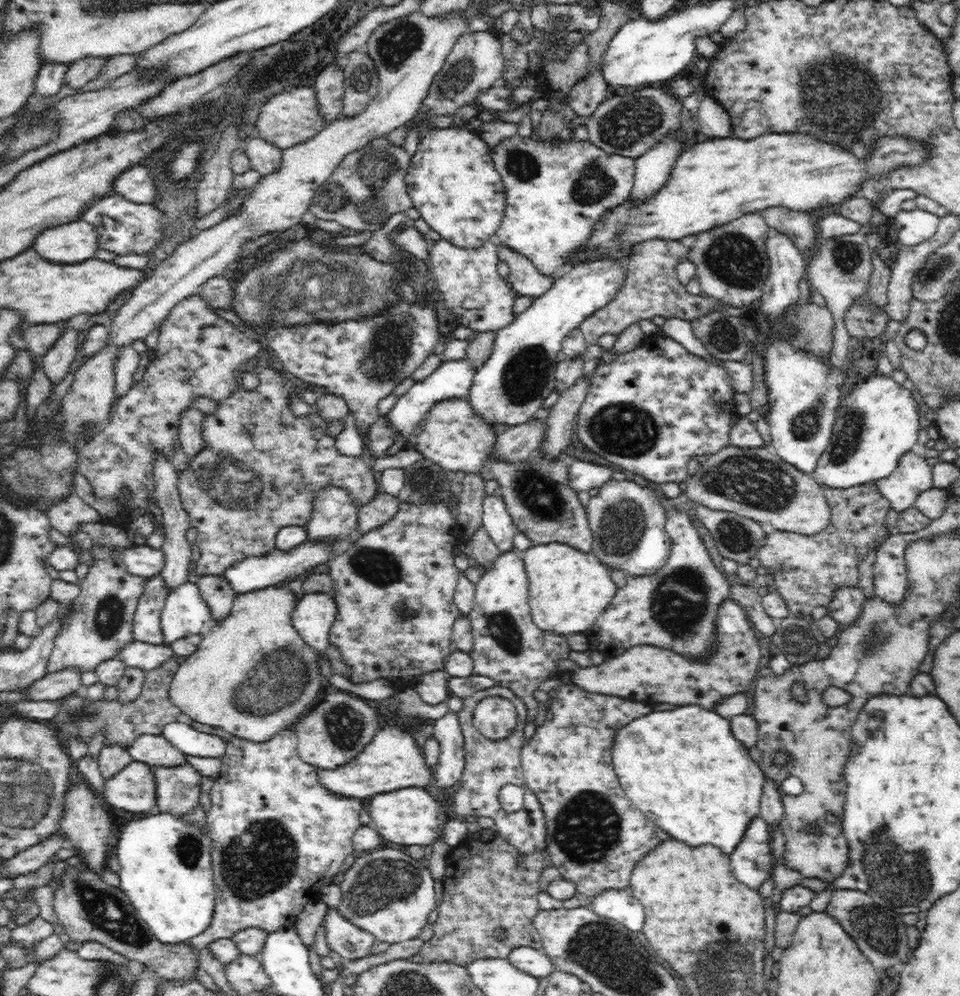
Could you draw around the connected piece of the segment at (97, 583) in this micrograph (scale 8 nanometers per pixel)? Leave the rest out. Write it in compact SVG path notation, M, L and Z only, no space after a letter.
M101 541L93 542L92 547L86 551L91 556L89 574L81 576L80 594L71 602L71 613L55 638L48 661L48 673L68 668L77 669L80 674L94 671L101 662L117 657L126 645L135 641L133 616L149 579L136 577L121 566L122 552L126 548L97 545L103 544Z

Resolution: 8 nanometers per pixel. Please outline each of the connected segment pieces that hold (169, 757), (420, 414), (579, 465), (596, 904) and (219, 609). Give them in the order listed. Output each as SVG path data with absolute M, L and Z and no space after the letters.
M161 734L140 735L128 747L128 752L134 761L144 762L152 767L172 768L187 763L187 756Z
M466 358L460 360L445 360L440 362L429 376L416 381L405 394L400 396L394 407L387 414L387 420L389 420L391 426L397 428L397 432L399 432L399 439L388 448L386 452L382 453L382 456L393 456L400 451L404 445L409 443L414 432L418 430L418 424L424 420L426 414L436 403L468 396L473 383L473 376L477 370L478 367L472 366L472 363Z
M576 459L569 464L569 483L577 492L594 492L605 482L612 479L612 469L604 465Z
M630 890L604 891L593 898L591 908L601 917L615 920L632 932L640 932L644 926L644 906Z
M204 575L195 583L207 603L215 623L226 619L236 602L238 594L222 575Z

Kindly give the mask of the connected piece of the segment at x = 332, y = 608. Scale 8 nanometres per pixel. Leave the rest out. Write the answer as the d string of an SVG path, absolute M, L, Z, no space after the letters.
M304 594L291 615L291 622L313 650L326 652L331 643L329 634L336 621L337 610L337 603L328 594Z

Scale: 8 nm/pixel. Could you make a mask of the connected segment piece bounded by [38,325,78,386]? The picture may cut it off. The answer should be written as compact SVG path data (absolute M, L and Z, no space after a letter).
M66 325L62 329L62 336L58 342L38 359L42 373L50 379L52 386L60 384L64 380L64 376L68 374L68 368L76 356L76 348L78 348L76 331Z

